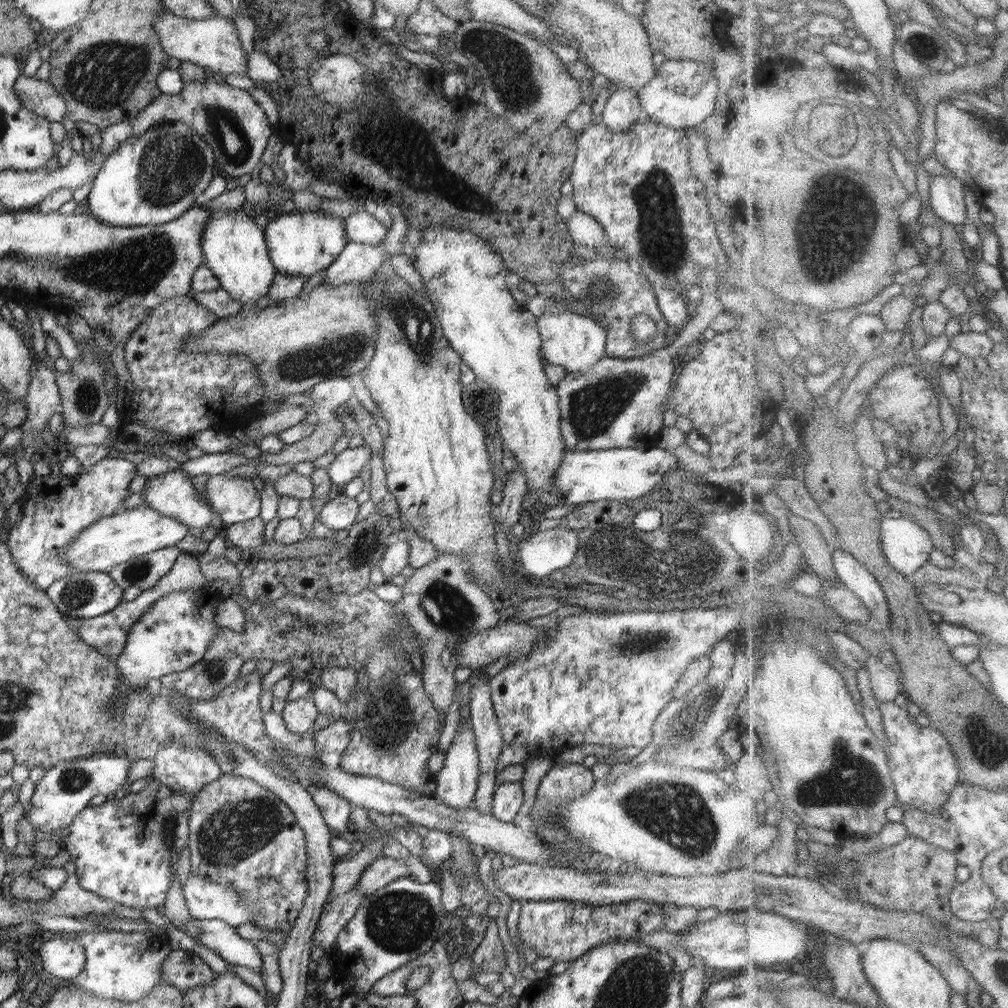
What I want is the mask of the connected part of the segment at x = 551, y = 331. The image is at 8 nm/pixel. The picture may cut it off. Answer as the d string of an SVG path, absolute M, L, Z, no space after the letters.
M575 311L544 312L537 318L537 327L542 339L541 357L546 364L563 366L566 372L589 369L605 354L607 332L599 322L580 316Z

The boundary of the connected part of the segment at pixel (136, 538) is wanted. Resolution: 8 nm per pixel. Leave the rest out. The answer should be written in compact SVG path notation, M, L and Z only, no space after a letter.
M142 504L133 510L124 510L94 521L82 529L75 539L63 550L61 560L82 572L108 573L123 562L137 556L163 548L174 547L186 534L189 527Z

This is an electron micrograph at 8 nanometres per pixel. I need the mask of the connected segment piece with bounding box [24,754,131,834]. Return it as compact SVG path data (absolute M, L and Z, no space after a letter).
M99 754L65 760L46 771L35 784L32 806L25 811L26 817L35 830L41 834L63 833L78 812L88 807L88 802L97 794L113 797L118 789L127 787L131 761L116 755Z

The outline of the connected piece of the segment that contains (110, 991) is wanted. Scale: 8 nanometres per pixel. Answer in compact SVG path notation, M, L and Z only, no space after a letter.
M82 931L74 934L74 938L84 947L86 962L84 970L72 980L75 987L90 991L103 999L114 999L119 1001L134 1002L146 996L156 983L161 982L162 962L166 955L172 950L166 936L148 938L144 932L88 932Z

